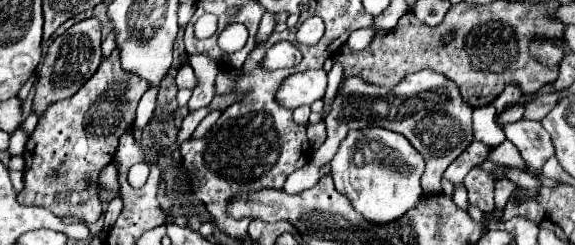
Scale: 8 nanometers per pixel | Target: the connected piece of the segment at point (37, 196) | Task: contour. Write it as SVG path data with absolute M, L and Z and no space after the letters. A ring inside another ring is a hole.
M119 49L105 57L97 73L71 99L53 103L37 129L27 141L25 186L17 201L27 206L41 206L57 217L73 217L85 223L95 223L101 213L99 173L113 161L119 137L133 125L135 109L149 83L135 73L127 73L119 61Z

